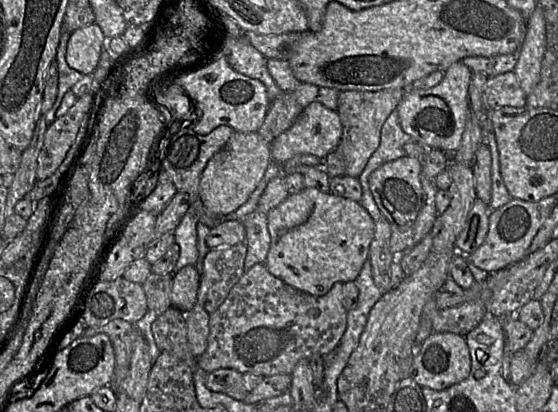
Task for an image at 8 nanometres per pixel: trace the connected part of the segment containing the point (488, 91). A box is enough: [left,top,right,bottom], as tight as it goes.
[484,71,527,109]

